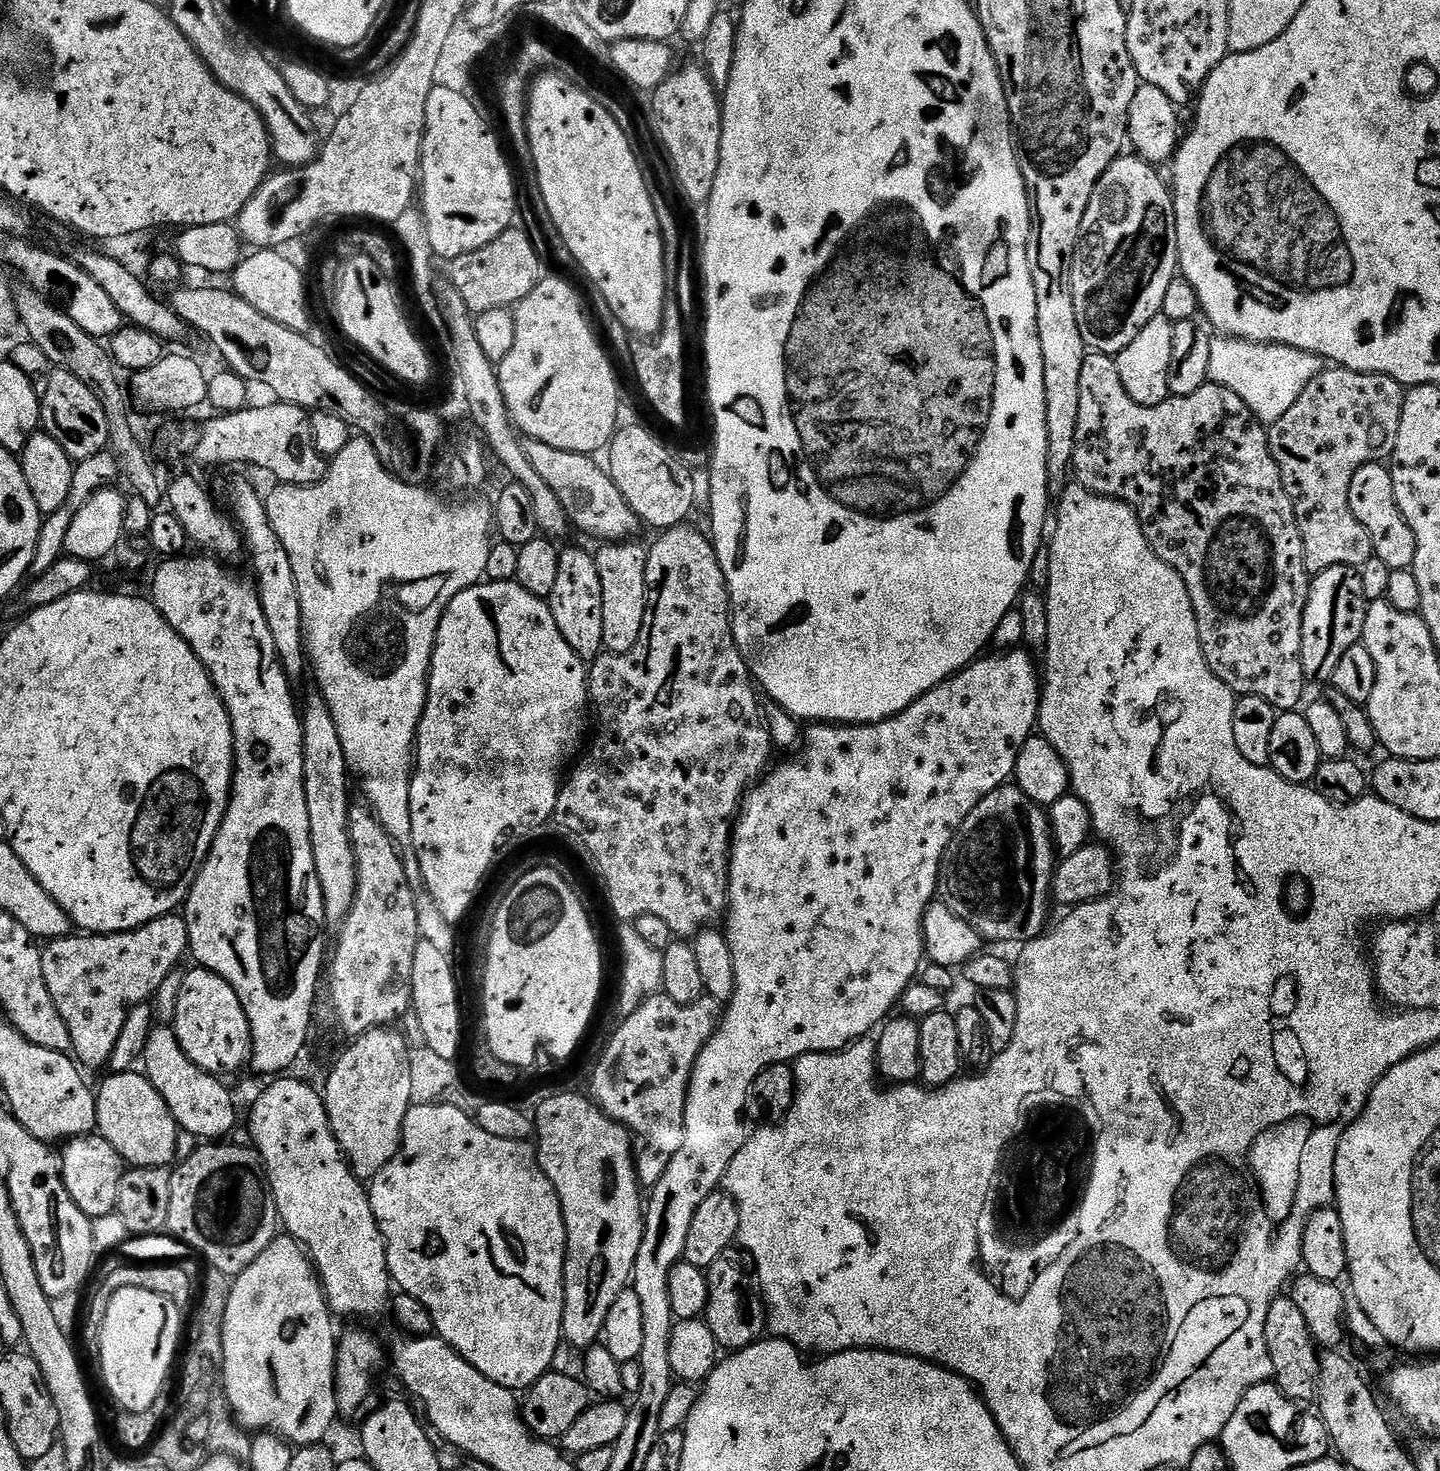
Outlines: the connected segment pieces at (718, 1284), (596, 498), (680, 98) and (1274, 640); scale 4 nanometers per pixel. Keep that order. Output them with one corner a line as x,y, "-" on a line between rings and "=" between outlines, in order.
732,1254
720,1256
706,1269
706,1275
708,1304
704,1308
703,1319
710,1326
717,1345
721,1349
739,1350
755,1344
766,1332
766,1305
754,1287
753,1277
744,1273
743,1266
=
525,439
523,441
526,458
530,458
530,466
542,474
546,486
554,490
558,502
566,510
571,527
588,536
600,540
596,542
628,542
633,539
636,527
642,521
626,502
626,498
616,489
615,482
605,471
595,464
591,455
583,456
577,452
567,452
546,446
546,442
=
699,63
677,67
652,93
652,128
672,163
672,172
688,200
707,205
718,174
722,146
722,100
=
1089,351
1082,362
1082,374
1079,385
1078,401
1078,434
1072,455
1071,471
1075,483
1082,485
1088,492
1096,496
1108,496
1112,500
1120,500
1129,504
1136,511
1142,530
1158,558
1172,567
1186,582
1186,590
1190,594
1190,602
1194,606
1194,614
1200,631
1200,641
1206,662
1212,673
1237,697
1257,696
1266,698
1272,707
1280,712
1295,712
1301,707
1300,699
1304,696
1306,681
1302,674
1302,622
1308,601
1310,574
1304,565
1304,547
1302,534
1296,521
1296,511
1290,502
1290,494
1286,494
1286,486
1282,482
1282,474
1278,462
1274,462
1274,454
1268,445
1268,428
1261,424
1252,413
1250,406
1234,394
1234,390
1224,388
1221,384
1211,382
1204,384
1189,396
1172,396
1163,400
1158,406
1138,406
1130,394
1122,386
1122,378
1118,378
1118,366
1115,359
1104,356
1101,352

